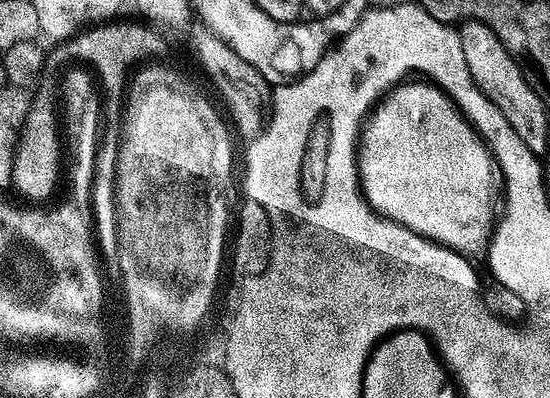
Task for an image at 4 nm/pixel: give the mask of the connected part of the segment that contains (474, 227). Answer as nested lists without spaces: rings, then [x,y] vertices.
[[[403,82],[393,90],[386,93],[385,96],[382,97],[380,103],[369,113],[368,119],[365,121],[364,127],[360,133],[360,143],[358,146],[358,167],[359,169],[366,170],[366,168],[370,168],[370,188],[368,184],[368,199],[370,202],[371,208],[374,209],[375,212],[379,214],[398,214],[394,212],[422,212],[422,228],[420,227],[420,234],[426,240],[433,240],[435,244],[440,244],[443,246],[449,246],[453,252],[458,252],[460,255],[465,256],[467,258],[475,258],[474,256],[482,256],[485,257],[490,250],[490,241],[494,239],[494,229],[496,227],[496,212],[494,216],[494,207],[499,207],[500,204],[500,188],[494,185],[494,176],[496,180],[496,161],[493,156],[490,154],[489,148],[487,148],[484,141],[482,141],[482,137],[478,135],[477,132],[474,131],[474,128],[470,124],[469,120],[466,119],[465,116],[459,112],[457,106],[454,104],[454,101],[450,99],[449,96],[446,95],[445,92],[442,91],[441,88],[435,86],[430,82],[422,82],[426,84],[410,84],[411,82]]]

